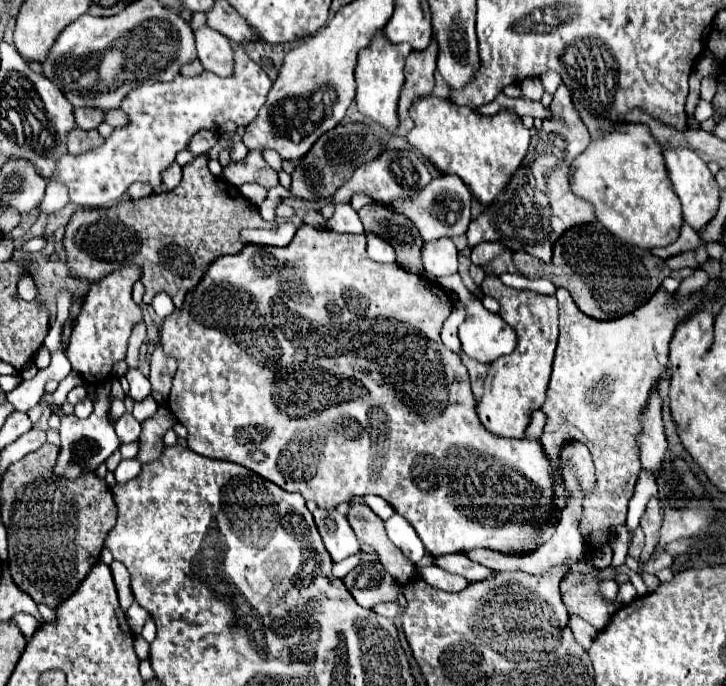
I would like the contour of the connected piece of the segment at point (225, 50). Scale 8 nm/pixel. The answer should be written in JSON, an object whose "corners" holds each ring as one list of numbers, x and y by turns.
{"corners":[[201,26,193,34,197,42,197,56,205,70,215,72,217,76,229,76,233,72,231,40,209,26]]}

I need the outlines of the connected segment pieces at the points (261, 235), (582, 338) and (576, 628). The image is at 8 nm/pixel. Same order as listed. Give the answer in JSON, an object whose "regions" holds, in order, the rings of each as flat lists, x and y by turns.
{"regions":[[[277,220,271,230,247,230,239,232,239,238,247,244,263,244,263,246,287,246,295,236,297,226,291,220]],[[557,288,555,298,559,300,561,334,547,400,541,406,547,414,541,444,557,470,559,448,567,440,583,442,593,456,597,486,583,502,583,518,579,526,587,546,591,548,589,542,597,534,609,532,611,526,625,524,627,502,633,496,635,480,641,470,639,448,635,442,641,432,641,408,647,404,651,388,667,370,669,342,675,326,701,306,705,294,701,294,697,302,687,298,683,304,673,306,671,294,659,288,643,308,609,322,587,318,575,306,565,288]],[[569,614,569,624,571,624,571,632,573,632,577,644,581,644,585,650,589,650,591,642,597,636,597,630,591,624,587,624,583,618,575,616,575,614]]]}

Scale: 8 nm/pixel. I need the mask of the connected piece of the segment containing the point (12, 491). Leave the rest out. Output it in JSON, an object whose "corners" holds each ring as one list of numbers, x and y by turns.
{"corners":[[43,444,37,452,31,452,11,464,3,476,1,502,3,526,7,526,9,536,9,572,23,592,27,592,35,602,47,604,49,608,55,608,61,600,71,596,91,566,99,562,105,538,117,520,117,506,105,480,89,474,81,476,75,482,69,482,51,474,51,464,55,464,57,452,57,446]]}

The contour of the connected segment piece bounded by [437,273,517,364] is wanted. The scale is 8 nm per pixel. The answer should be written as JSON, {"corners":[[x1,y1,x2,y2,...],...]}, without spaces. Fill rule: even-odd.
{"corners":[[459,273,437,278,437,282,443,288,453,289,453,291,457,292,457,294,459,294,459,300,465,304,467,318,465,318,465,322,459,326,459,340,461,340,463,352,465,352,469,358,479,360,479,362,483,362,483,364,491,364,491,362,497,360,499,356,513,352,513,348,515,348,515,344,517,344,517,336,515,336,513,328,507,326,497,314,491,314,491,312,481,304,479,298,473,298,473,296,471,296,471,292,464,286]]}

